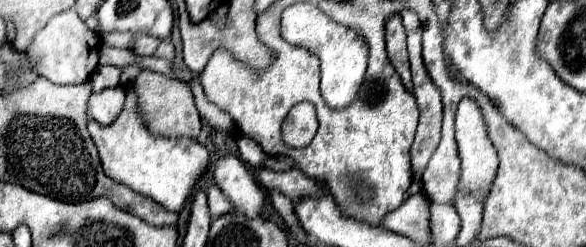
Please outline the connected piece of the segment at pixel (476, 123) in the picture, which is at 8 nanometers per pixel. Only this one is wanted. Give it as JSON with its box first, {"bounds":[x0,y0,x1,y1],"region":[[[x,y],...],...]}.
{"bounds":[456,97,498,227],"region":[[[464,97],[458,105],[458,111],[456,111],[456,141],[458,141],[458,151],[460,151],[460,159],[462,159],[462,181],[460,181],[460,195],[458,195],[458,201],[456,201],[456,211],[462,219],[462,227],[464,227],[464,223],[478,225],[478,215],[468,213],[468,209],[464,209],[460,205],[460,201],[470,199],[470,201],[478,203],[478,205],[470,205],[470,207],[482,207],[482,197],[490,189],[492,179],[496,175],[498,157],[496,157],[496,149],[494,149],[492,141],[488,139],[486,123],[482,119],[482,111],[480,111],[478,103],[470,97]]]}

